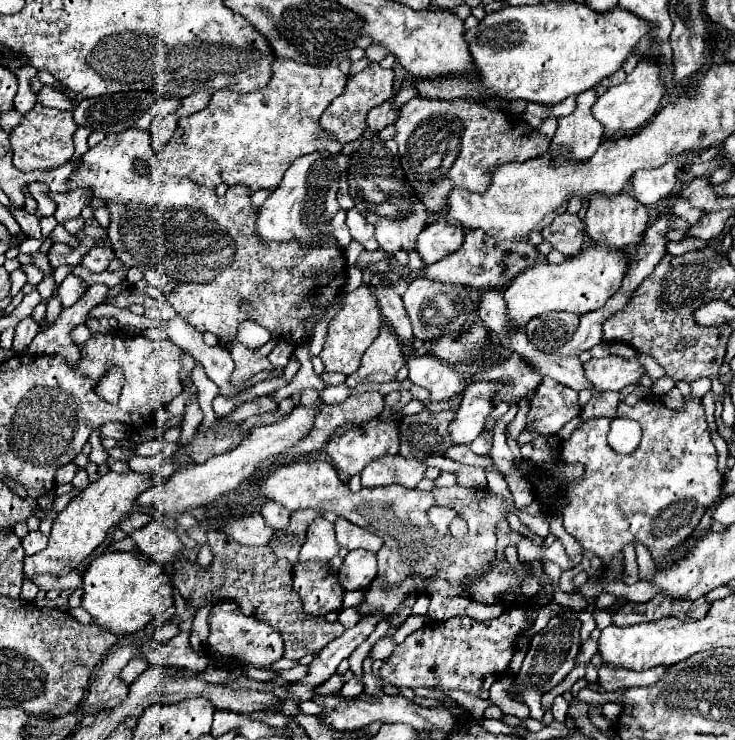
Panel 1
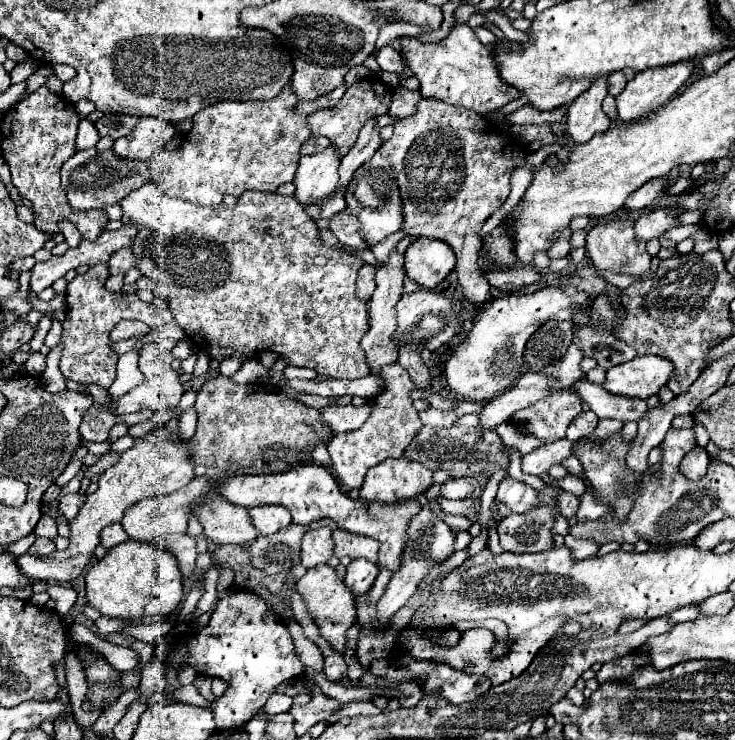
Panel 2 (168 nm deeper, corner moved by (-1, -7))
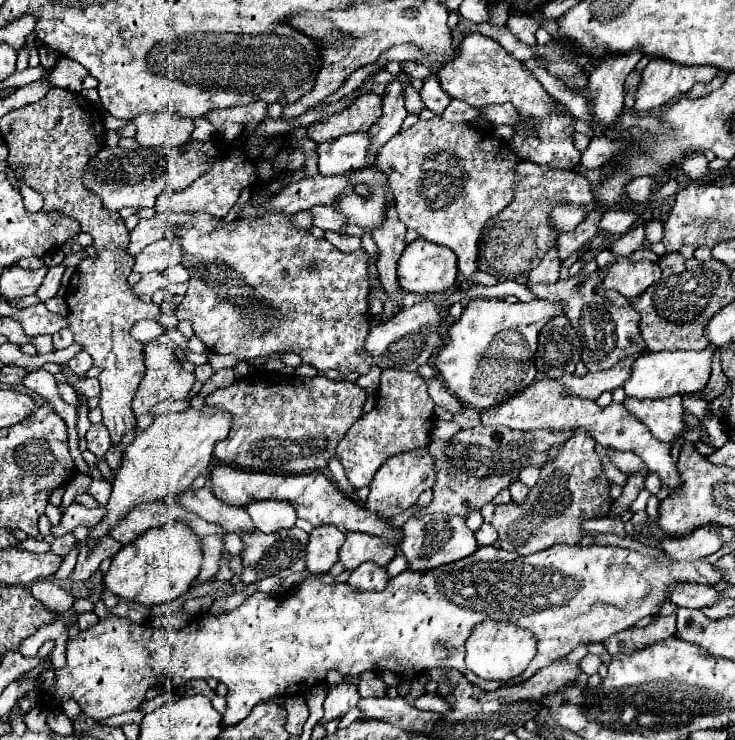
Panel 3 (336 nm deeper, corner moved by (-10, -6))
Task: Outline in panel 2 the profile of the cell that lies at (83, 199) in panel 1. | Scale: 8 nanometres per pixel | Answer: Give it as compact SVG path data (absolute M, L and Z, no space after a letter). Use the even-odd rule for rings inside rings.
M88 148L82 152L76 152L61 169L61 186L66 192L70 208L76 212L80 210L92 210L102 208L106 204L116 204L122 200L130 190L140 188L146 180L152 178L152 168L146 162L136 160L122 160L114 156L110 150L98 152L96 148Z

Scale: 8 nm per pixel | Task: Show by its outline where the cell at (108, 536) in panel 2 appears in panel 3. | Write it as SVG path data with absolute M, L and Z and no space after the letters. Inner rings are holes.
M85 539L81 543L77 543L77 549L79 549L79 555L77 555L77 565L71 573L71 579L73 581L85 581L89 579L99 563L107 557L113 557L119 549L121 549L121 543L117 543L115 539L101 539L101 541L91 541L91 539Z

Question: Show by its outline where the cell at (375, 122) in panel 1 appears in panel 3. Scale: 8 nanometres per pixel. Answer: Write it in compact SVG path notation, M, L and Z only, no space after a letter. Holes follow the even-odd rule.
M431 75L421 89L421 99L427 105L427 109L431 109L435 115L441 115L445 111L445 107L451 103L451 97L441 89L437 75Z

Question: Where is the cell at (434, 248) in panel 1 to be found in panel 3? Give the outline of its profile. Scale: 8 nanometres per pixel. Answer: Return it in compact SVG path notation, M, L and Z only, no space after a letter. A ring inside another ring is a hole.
M415 239L413 243L409 243L397 265L397 281L405 293L419 293L419 295L441 293L455 283L455 277L457 277L455 253L447 247L429 243L425 239Z

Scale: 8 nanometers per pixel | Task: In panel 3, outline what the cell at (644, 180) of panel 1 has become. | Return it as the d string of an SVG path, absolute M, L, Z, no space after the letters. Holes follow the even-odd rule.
M639 177L639 179L631 179L631 183L627 183L625 187L625 193L631 201L635 203L645 203L649 199L653 191L653 179L651 177Z

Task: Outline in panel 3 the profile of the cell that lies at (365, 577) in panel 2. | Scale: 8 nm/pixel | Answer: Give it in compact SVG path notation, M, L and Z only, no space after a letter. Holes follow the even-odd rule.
M361 563L349 577L349 585L355 591L383 591L387 587L389 575L385 567L375 563Z

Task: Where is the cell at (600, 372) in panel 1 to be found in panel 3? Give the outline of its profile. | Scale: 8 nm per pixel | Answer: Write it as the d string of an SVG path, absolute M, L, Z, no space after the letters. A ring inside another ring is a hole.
M715 345L703 349L703 351L659 351L659 353L647 353L641 355L635 365L631 379L625 383L625 393L629 397L639 399L665 399L671 395L683 395L683 393L697 393L701 391L711 375L711 359L715 353Z

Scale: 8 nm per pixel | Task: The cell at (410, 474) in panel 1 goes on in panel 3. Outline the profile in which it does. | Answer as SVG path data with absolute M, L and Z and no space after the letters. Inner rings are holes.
M427 447L393 455L379 467L379 471L373 477L373 481L369 483L371 491L369 491L369 497L365 501L365 509L373 511L375 515L379 515L383 519L393 517L397 513L403 513L411 505L415 505L417 497L423 491L427 491L427 489L431 489L435 485L435 479L437 479L437 475L435 475L435 461L429 455Z

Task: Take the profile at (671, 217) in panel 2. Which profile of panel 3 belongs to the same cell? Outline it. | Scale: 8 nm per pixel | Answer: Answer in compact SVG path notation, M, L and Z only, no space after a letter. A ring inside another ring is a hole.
M645 223L635 225L635 227L633 227L633 229L629 229L623 237L615 239L615 241L611 243L609 251L611 251L611 253L615 253L615 255L619 255L619 257L625 257L625 255L629 255L629 253L637 251L637 249L641 247L643 239L645 239Z

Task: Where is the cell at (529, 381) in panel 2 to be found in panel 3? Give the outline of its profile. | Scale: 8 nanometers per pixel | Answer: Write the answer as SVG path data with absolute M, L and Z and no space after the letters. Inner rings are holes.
M629 355L621 359L615 367L609 371L597 371L597 373L587 373L585 377L577 375L563 375L559 381L567 387L569 393L579 395L583 399L597 399L605 391L615 391L617 387L623 387L623 383L631 377L631 367L639 355Z

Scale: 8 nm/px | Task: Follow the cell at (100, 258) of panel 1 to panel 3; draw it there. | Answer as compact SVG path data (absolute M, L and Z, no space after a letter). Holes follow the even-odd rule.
M163 237L151 245L147 245L143 249L143 253L139 253L135 257L135 269L137 273L149 273L149 271L163 271L169 265L177 265L183 257L179 239L171 239L171 237Z

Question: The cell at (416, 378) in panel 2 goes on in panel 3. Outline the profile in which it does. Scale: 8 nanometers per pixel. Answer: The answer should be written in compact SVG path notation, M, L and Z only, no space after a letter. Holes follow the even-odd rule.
M437 377L427 379L427 385L429 385L429 395L437 407L449 411L451 415L455 415L455 413L459 413L459 409L463 409L463 405L457 401L457 397L447 393L447 389L441 385L441 381Z

